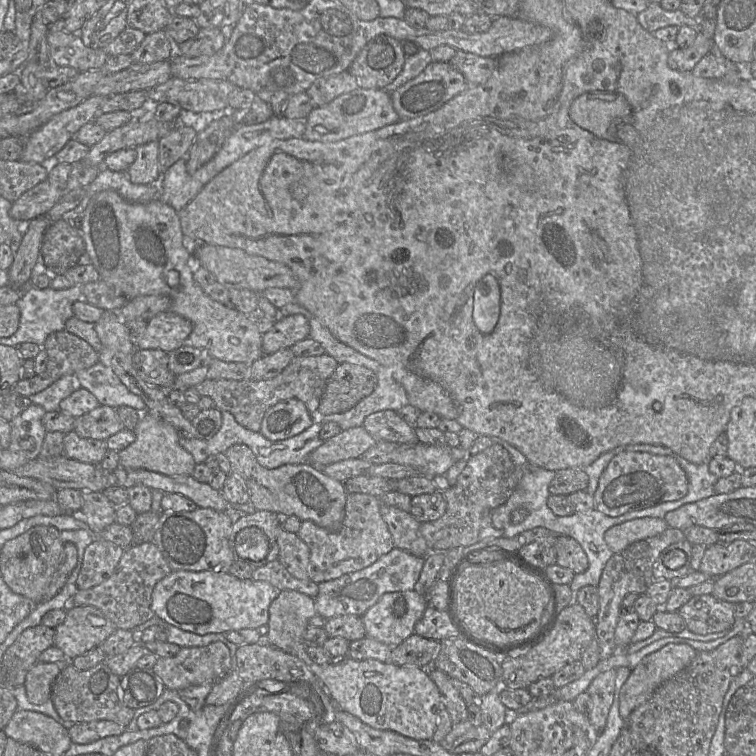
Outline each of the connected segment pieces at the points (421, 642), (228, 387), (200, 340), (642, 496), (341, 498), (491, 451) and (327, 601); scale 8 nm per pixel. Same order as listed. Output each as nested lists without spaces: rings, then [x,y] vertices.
[[[414,632],[402,643],[392,647],[391,662],[400,666],[416,665],[429,669],[440,651],[440,642]]]
[[[326,353],[320,356],[294,357],[291,363],[278,376],[269,380],[205,379],[193,388],[201,396],[210,397],[214,401],[215,407],[221,412],[227,411],[231,413],[237,423],[244,428],[260,432],[266,411],[281,401],[293,398],[302,401],[306,405],[315,422],[326,383],[337,366],[337,361]]]
[[[114,190],[96,194],[83,212],[82,232],[86,247],[86,261],[97,270],[100,279],[126,299],[138,296],[162,295],[170,298],[170,310],[192,324],[192,331],[184,345],[205,349],[212,358],[224,362],[244,363],[251,366],[262,355],[262,336],[255,316],[248,316],[230,304],[213,300],[203,292],[193,277],[194,255],[181,230],[179,213],[162,200],[131,203]]]
[[[620,451],[601,473],[594,493],[595,508],[608,516],[654,506],[682,498],[688,479],[677,460],[670,456],[646,452]]]
[[[244,444],[232,445],[226,456],[231,473],[244,484],[255,510],[270,511],[281,518],[296,516],[329,531],[337,531],[345,516],[347,491],[344,483],[334,480],[309,463],[286,464],[275,469],[262,467],[251,449]]]
[[[493,443],[477,454],[469,454],[466,466],[458,476],[456,483],[442,492],[447,502],[444,515],[437,520],[420,524],[420,531],[429,550],[445,553],[450,549],[477,543],[482,520],[509,499],[523,474],[523,467],[517,467],[510,453],[498,443]]]
[[[394,547],[389,553],[382,555],[376,562],[362,570],[319,583],[319,592],[314,598],[316,611],[326,619],[346,614],[362,617],[385,593],[413,590],[424,561],[425,558]]]

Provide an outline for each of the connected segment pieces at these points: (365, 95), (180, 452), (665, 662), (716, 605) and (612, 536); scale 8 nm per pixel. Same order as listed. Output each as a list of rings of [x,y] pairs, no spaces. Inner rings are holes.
[[[359,87],[336,97],[323,107],[314,107],[306,118],[306,130],[303,138],[310,141],[337,142],[394,124],[399,120],[389,93],[383,89]]]
[[[149,412],[142,413],[135,430],[135,441],[119,451],[119,463],[124,469],[146,469],[161,474],[193,475],[195,461],[193,456],[180,444],[180,433],[170,423],[155,417]]]
[[[671,643],[646,656],[632,669],[620,691],[620,716],[626,720],[665,681],[685,669],[697,651],[684,643]]]
[[[712,594],[692,596],[678,611],[685,621],[686,628],[696,634],[710,634],[728,631],[735,622],[734,604],[720,600]]]
[[[643,517],[610,527],[604,539],[613,553],[624,550],[630,544],[660,534],[668,527],[663,518]]]

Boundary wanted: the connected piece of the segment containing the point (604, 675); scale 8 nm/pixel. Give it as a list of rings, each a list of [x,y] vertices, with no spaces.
[[[610,669],[597,675],[587,689],[592,700],[592,710],[588,717],[592,726],[602,732],[607,724],[614,701],[617,669]]]

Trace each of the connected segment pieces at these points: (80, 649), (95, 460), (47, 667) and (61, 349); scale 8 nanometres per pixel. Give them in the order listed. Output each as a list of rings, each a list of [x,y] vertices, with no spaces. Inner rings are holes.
[[[69,605],[63,623],[55,628],[54,646],[71,661],[98,647],[117,628],[94,606]]]
[[[74,430],[64,434],[63,449],[66,457],[94,465],[100,464],[108,450],[104,440],[84,438]]]
[[[38,661],[28,671],[23,686],[32,704],[41,705],[51,697],[51,687],[61,670],[61,664]]]
[[[65,329],[51,333],[42,349],[48,357],[46,370],[31,378],[21,378],[11,392],[30,397],[43,391],[62,376],[74,375],[99,361],[98,353],[85,340]]]

